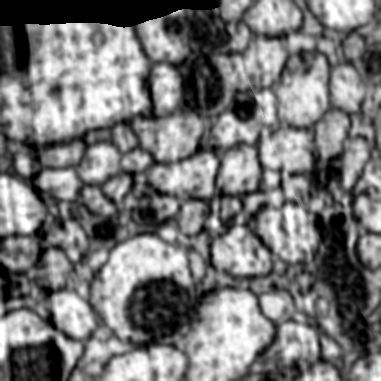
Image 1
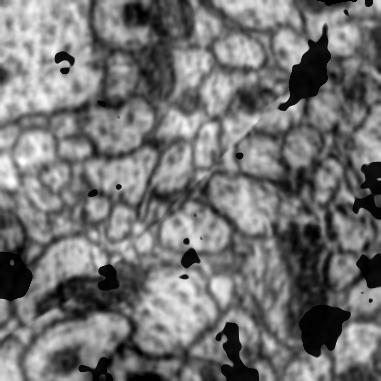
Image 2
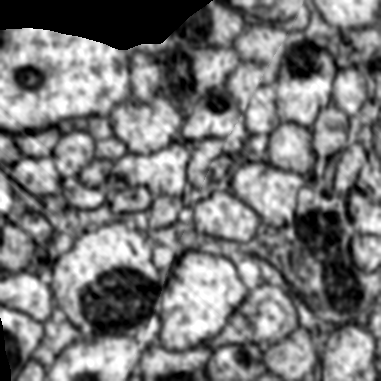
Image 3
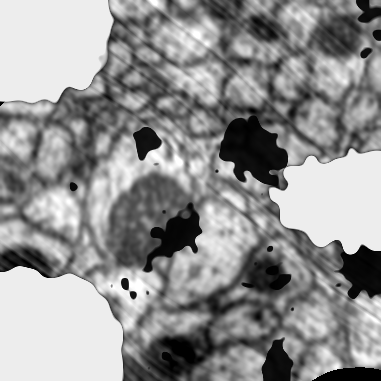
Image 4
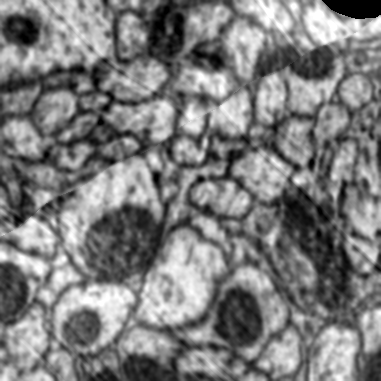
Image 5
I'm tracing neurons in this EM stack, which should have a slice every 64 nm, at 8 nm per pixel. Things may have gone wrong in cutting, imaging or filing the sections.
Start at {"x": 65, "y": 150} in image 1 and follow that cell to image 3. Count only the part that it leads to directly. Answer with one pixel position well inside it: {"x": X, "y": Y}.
{"x": 31, "y": 144}

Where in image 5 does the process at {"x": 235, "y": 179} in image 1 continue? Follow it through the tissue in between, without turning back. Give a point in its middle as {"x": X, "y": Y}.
{"x": 231, "y": 117}

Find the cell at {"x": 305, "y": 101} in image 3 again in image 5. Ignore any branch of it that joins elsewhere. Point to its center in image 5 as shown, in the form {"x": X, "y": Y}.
{"x": 315, "y": 67}

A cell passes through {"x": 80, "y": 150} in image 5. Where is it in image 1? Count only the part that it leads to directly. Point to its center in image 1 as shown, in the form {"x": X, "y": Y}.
{"x": 94, "y": 200}

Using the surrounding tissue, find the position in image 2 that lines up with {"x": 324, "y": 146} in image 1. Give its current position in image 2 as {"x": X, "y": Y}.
{"x": 292, "y": 157}

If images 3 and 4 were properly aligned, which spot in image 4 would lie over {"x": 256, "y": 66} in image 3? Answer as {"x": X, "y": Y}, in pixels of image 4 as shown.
{"x": 307, "y": 4}

